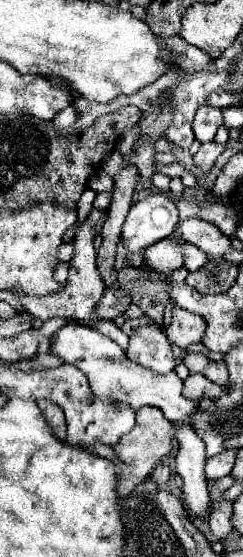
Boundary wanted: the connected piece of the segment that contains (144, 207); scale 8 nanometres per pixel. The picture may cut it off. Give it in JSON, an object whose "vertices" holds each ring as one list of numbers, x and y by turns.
{"vertices":[[164,193,148,195,134,203,122,225,120,243,128,255,170,237,178,223,178,209]]}

